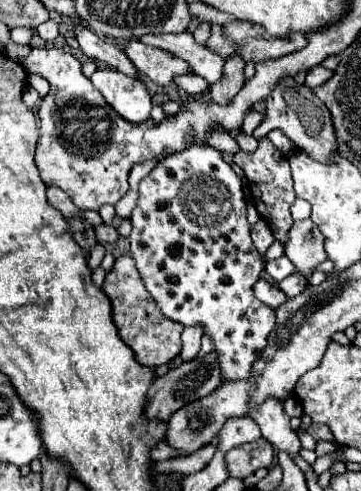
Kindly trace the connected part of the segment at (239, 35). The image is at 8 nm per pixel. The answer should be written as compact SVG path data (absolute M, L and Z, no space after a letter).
M233 21L225 23L223 31L231 37L239 47L237 53L249 63L259 63L275 57L283 57L295 53L305 47L307 39L301 33L293 33L287 37L273 37L261 25L249 21Z

